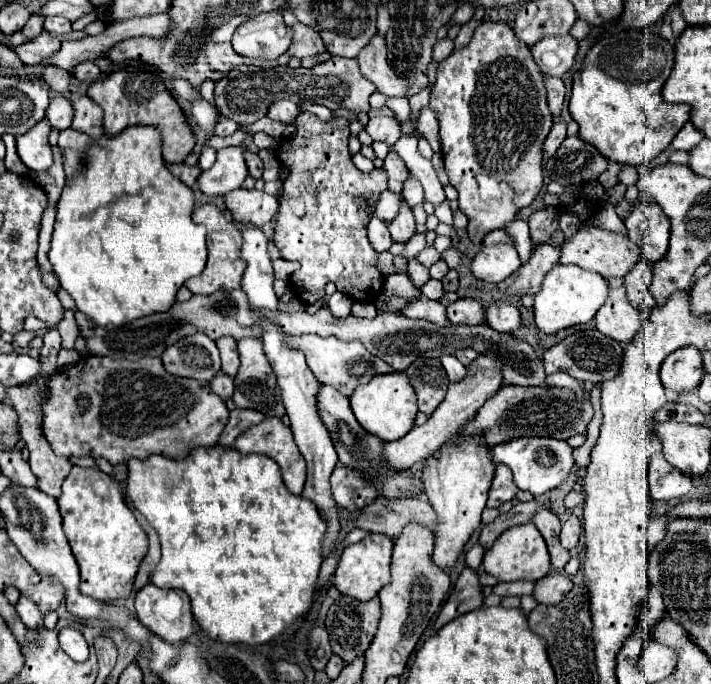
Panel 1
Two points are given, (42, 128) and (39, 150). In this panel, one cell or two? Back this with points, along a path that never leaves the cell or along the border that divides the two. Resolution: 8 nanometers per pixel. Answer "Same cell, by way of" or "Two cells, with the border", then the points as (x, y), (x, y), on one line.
Same cell, by way of (37, 139)

